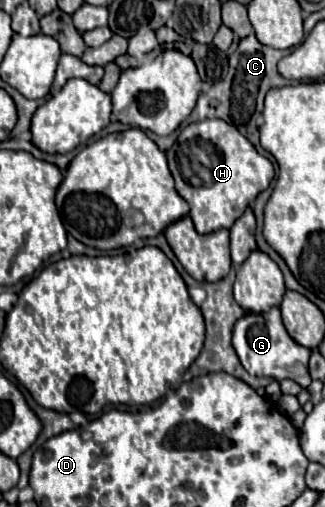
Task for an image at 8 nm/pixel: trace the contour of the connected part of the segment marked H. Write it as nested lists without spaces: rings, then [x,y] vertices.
[[[205,119],[187,125],[179,137],[177,143],[167,151],[167,161],[171,175],[175,177],[175,189],[177,193],[189,203],[191,207],[191,219],[195,223],[197,233],[211,233],[217,229],[229,229],[239,215],[243,215],[245,207],[251,199],[255,199],[263,189],[269,187],[275,171],[267,157],[259,155],[257,149],[251,145],[247,137],[243,137],[235,125],[223,121],[223,119]]]

